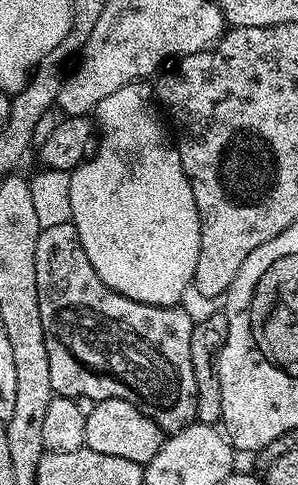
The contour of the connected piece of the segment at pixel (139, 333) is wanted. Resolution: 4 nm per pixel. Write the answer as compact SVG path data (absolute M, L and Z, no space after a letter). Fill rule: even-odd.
M71 222L41 228L38 246L34 246L34 274L38 282L38 310L42 314L46 358L50 358L50 386L55 395L69 396L80 402L124 400L149 416L164 434L180 432L196 420L194 362L190 362L193 322L186 310L181 306L138 302L106 286L94 266L90 266L78 230Z

